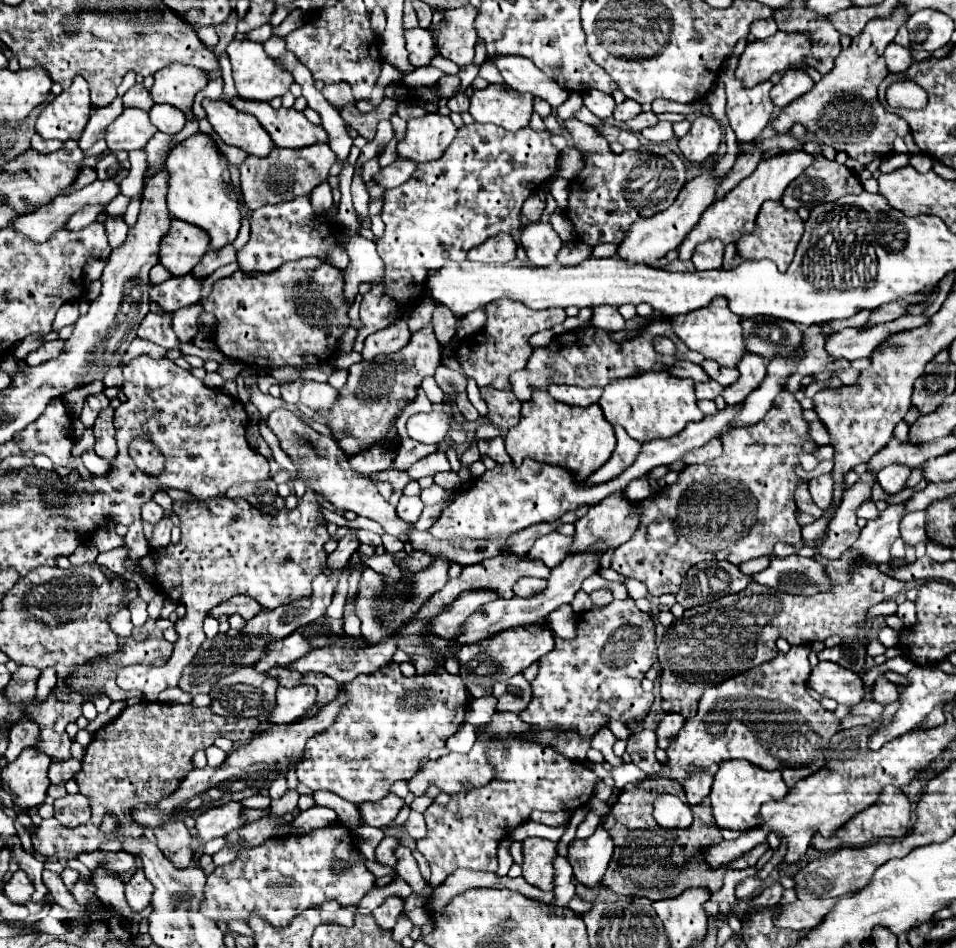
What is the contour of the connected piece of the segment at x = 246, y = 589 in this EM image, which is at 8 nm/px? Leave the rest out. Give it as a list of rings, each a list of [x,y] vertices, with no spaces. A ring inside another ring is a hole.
[[[307,487],[299,499],[299,507],[279,511],[277,515],[265,515],[245,499],[215,497],[207,501],[173,501],[173,513],[181,519],[179,545],[153,549],[139,563],[127,561],[127,569],[149,577],[171,601],[183,603],[186,614],[174,624],[178,640],[171,659],[161,669],[149,669],[145,665],[123,667],[117,675],[117,685],[127,691],[141,691],[147,701],[157,701],[163,689],[175,687],[183,669],[206,640],[203,621],[209,609],[235,593],[257,599],[263,609],[275,609],[309,595],[311,581],[325,569],[327,553],[323,545],[331,538],[317,497],[319,495]]]

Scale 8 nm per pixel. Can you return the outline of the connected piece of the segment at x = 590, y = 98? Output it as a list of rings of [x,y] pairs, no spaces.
[[[589,89],[583,93],[583,101],[585,101],[585,107],[597,115],[599,119],[609,119],[611,113],[613,113],[613,107],[615,107],[615,101],[611,95],[607,93],[601,93],[601,91],[595,91],[595,89]]]

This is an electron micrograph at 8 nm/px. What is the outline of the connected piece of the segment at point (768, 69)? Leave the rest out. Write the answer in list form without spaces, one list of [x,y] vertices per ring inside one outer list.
[[[777,31],[767,39],[757,39],[747,43],[743,55],[739,57],[739,67],[735,77],[747,87],[769,79],[773,73],[785,73],[791,65],[803,63],[811,51],[811,37],[803,33]]]

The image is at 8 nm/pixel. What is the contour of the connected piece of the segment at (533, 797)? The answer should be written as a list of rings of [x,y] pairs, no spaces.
[[[497,713],[493,717],[493,721],[485,725],[485,729],[491,735],[489,759],[497,769],[495,779],[491,783],[487,783],[487,787],[479,787],[479,789],[471,789],[471,791],[461,791],[459,795],[451,795],[451,801],[445,807],[433,803],[423,813],[429,833],[425,839],[417,841],[417,851],[421,851],[423,857],[431,865],[431,887],[441,885],[455,869],[497,871],[497,845],[499,845],[499,841],[503,837],[507,837],[509,833],[513,833],[515,827],[525,823],[533,809],[539,809],[539,811],[573,811],[571,807],[577,805],[577,801],[581,799],[581,793],[585,793],[585,791],[589,793],[589,785],[593,787],[593,777],[595,777],[595,783],[599,779],[597,775],[593,775],[593,769],[589,769],[589,765],[575,763],[575,761],[563,757],[561,753],[553,751],[551,747],[543,747],[539,743],[517,739],[517,737],[513,741],[507,741],[509,733],[517,735],[517,731],[527,729],[527,723],[523,723],[517,715]]]

